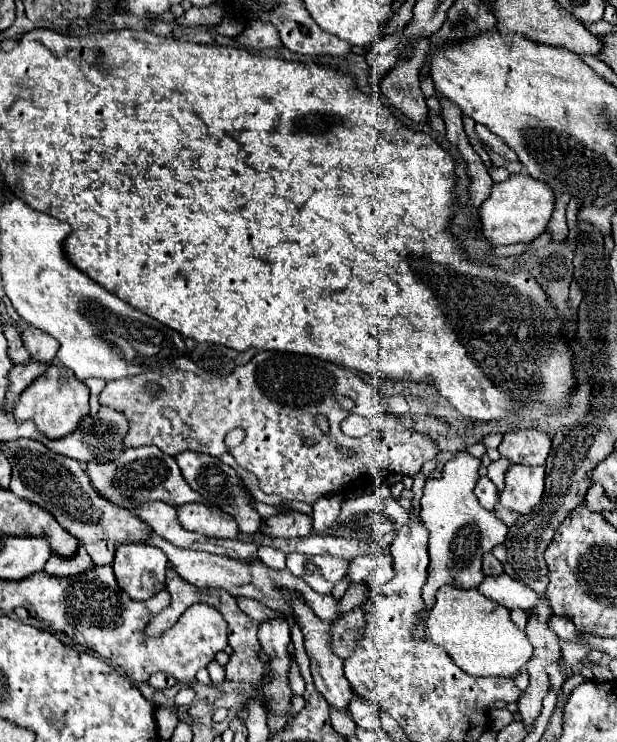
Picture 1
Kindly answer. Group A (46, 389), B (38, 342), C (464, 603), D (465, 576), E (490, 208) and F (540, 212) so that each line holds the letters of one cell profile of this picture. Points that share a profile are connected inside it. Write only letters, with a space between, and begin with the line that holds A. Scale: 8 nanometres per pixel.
A
B
C
D
E F

